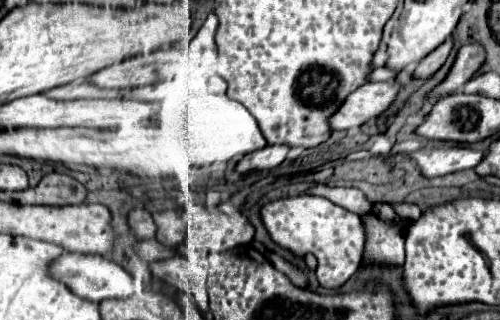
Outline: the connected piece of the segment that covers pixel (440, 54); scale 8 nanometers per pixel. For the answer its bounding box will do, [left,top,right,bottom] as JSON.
[412,38,452,80]

